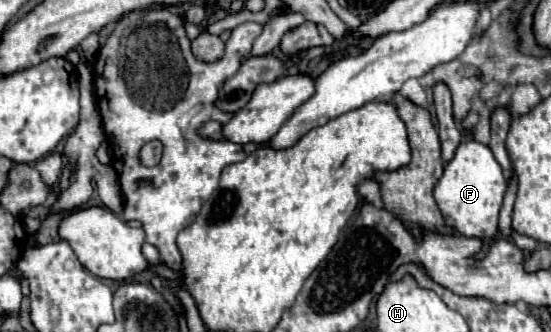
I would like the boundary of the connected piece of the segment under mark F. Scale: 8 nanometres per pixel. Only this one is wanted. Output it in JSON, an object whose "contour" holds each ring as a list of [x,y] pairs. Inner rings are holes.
{"contour":[[[475,140],[461,142],[455,152],[455,158],[445,164],[445,172],[435,186],[435,202],[447,226],[451,226],[457,234],[465,238],[479,238],[483,242],[483,252],[475,254],[473,258],[487,256],[485,250],[489,242],[497,238],[497,218],[505,190],[507,190],[507,182],[489,146],[483,146]]]}

